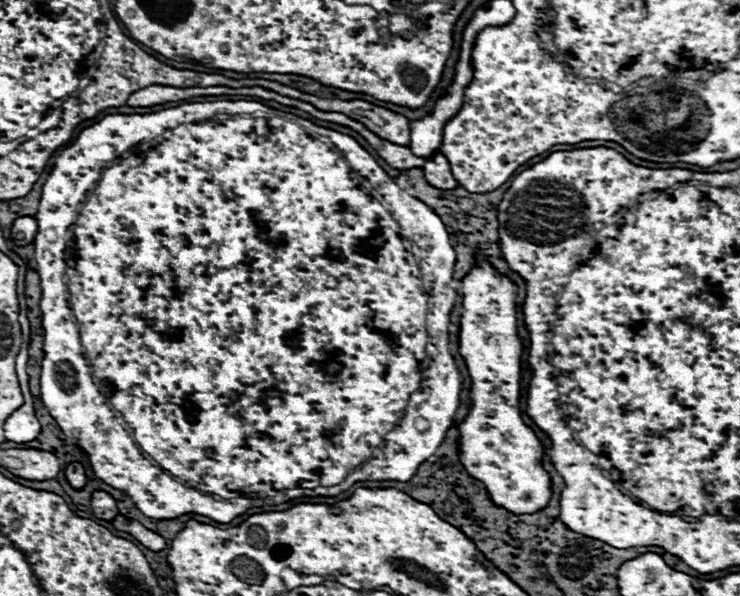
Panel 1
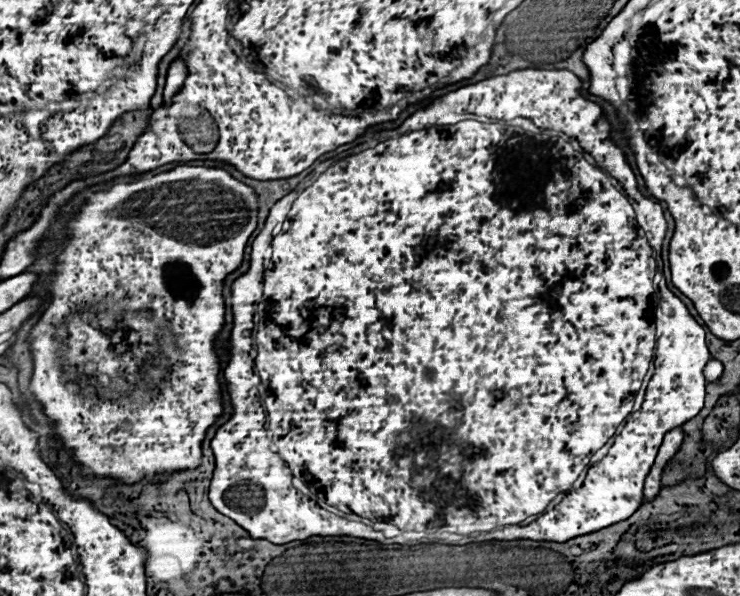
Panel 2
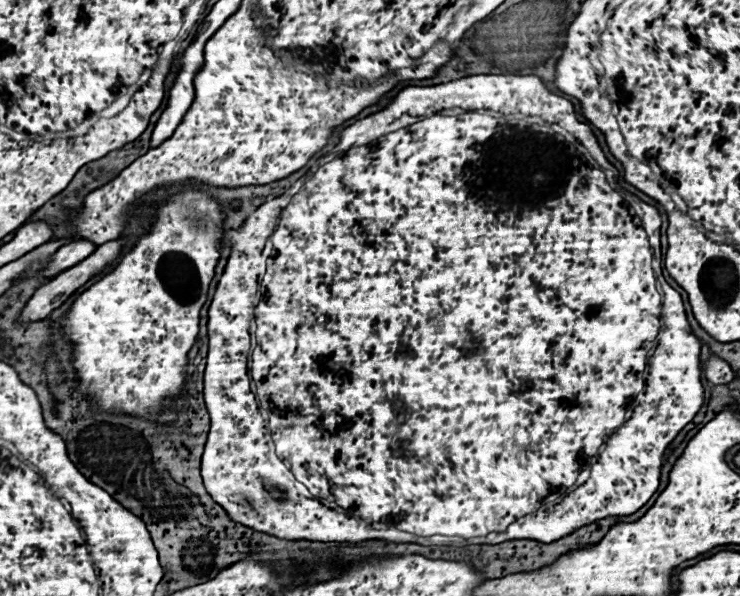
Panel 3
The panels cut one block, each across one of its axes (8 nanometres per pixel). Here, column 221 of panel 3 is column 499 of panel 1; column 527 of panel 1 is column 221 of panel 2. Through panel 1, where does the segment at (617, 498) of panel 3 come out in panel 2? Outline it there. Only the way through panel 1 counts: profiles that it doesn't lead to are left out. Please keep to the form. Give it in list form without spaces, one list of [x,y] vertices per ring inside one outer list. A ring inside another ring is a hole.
[[[526,68],[526,70],[514,70],[514,72],[510,72],[510,74],[506,74],[506,76],[494,76],[494,78],[488,78],[488,80],[482,80],[482,82],[476,82],[476,84],[468,84],[468,86],[464,86],[464,88],[458,88],[458,90],[454,90],[454,92],[448,92],[448,94],[444,94],[444,96],[438,96],[438,98],[434,98],[434,100],[432,100],[432,104],[428,104],[428,106],[426,106],[426,108],[422,108],[422,110],[416,110],[416,112],[414,112],[414,114],[412,114],[412,116],[410,116],[410,118],[406,118],[406,120],[404,120],[404,122],[402,122],[402,124],[400,124],[400,126],[398,126],[398,128],[396,128],[396,130],[394,130],[394,132],[396,132],[396,134],[402,134],[402,136],[398,136],[398,138],[392,138],[392,140],[386,140],[386,142],[380,142],[380,144],[378,144],[378,146],[374,146],[374,148],[368,148],[368,150],[362,150],[362,152],[358,152],[358,154],[352,154],[352,156],[348,156],[348,158],[344,158],[344,160],[340,160],[340,162],[336,162],[336,164],[334,164],[334,166],[330,166],[330,168],[328,168],[328,170],[326,170],[326,172],[324,172],[324,174],[320,174],[320,176],[318,176],[318,178],[316,178],[316,180],[314,180],[314,182],[312,182],[312,184],[310,184],[310,186],[308,186],[308,188],[306,188],[306,190],[304,190],[304,192],[300,192],[300,196],[298,196],[298,198],[296,198],[296,200],[294,200],[294,204],[292,204],[292,212],[290,212],[290,216],[288,216],[288,218],[286,218],[286,214],[288,214],[288,208],[290,208],[290,204],[288,204],[288,202],[286,202],[286,204],[284,204],[284,200],[280,200],[280,202],[276,202],[276,204],[274,204],[274,206],[272,206],[272,208],[270,208],[270,214],[268,214],[268,218],[266,218],[266,222],[264,222],[264,228],[262,228],[262,230],[260,230],[260,234],[258,234],[258,236],[256,236],[256,238],[254,238],[254,242],[252,242],[252,252],[250,252],[250,268],[248,268],[248,272],[246,272],[246,274],[242,274],[242,276],[238,276],[238,278],[236,278],[236,280],[234,280],[234,282],[232,282],[232,286],[230,286],[230,300],[232,300],[232,314],[234,314],[234,326],[232,326],[232,332],[230,332],[230,340],[228,340],[228,350],[226,350],[226,352],[228,352],[228,364],[226,364],[226,368],[224,368],[224,380],[226,380],[226,382],[228,382],[228,384],[226,384],[226,388],[228,388],[228,396],[230,396],[230,404],[232,404],[232,416],[230,416],[230,420],[228,420],[228,422],[224,422],[224,424],[222,424],[222,426],[220,426],[220,428],[218,428],[218,432],[216,432],[216,436],[214,436],[214,438],[212,438],[212,442],[210,442],[210,446],[212,446],[212,452],[214,452],[214,458],[216,458],[216,468],[214,468],[214,476],[212,476],[212,482],[210,482],[210,492],[208,492],[208,496],[210,496],[210,502],[212,502],[212,506],[214,506],[214,508],[216,508],[216,510],[218,510],[218,512],[220,512],[220,514],[224,514],[224,516],[228,516],[228,518],[232,518],[232,520],[234,520],[234,522],[236,522],[236,524],[238,524],[238,526],[242,526],[242,528],[244,528],[244,530],[246,530],[246,532],[248,532],[248,534],[250,534],[250,536],[252,536],[252,538],[264,538],[264,540],[270,540],[270,542],[274,542],[274,544],[288,544],[288,542],[292,542],[292,540],[306,540],[306,538],[310,538],[310,536],[354,536],[354,538],[364,538],[364,540],[376,540],[376,542],[382,542],[382,544],[428,544],[428,540],[436,540],[436,542],[440,542],[440,544],[442,544],[442,542],[444,542],[444,544],[454,544],[454,534],[462,534],[462,536],[468,536],[468,534],[472,534],[472,532],[490,532],[490,530],[494,530],[494,528],[496,528],[496,526],[510,526],[510,524],[518,524],[518,522],[522,522],[522,520],[526,520],[526,518],[528,518],[528,516],[536,516],[536,514],[540,514],[540,515],[538,515],[538,517],[537,517],[537,519],[536,519],[536,520],[534,520],[534,521],[533,521],[533,522],[532,522],[532,524],[528,524],[528,526],[510,526],[510,528],[508,528],[508,530],[494,530],[494,534],[488,534],[488,536],[486,536],[486,540],[494,540],[494,538],[496,538],[496,540],[538,540],[538,542],[566,542],[566,540],[570,540],[570,538],[576,538],[576,536],[582,536],[582,534],[590,534],[590,532],[598,532],[598,530],[602,530],[602,528],[608,528],[608,526],[612,526],[612,524],[616,524],[616,522],[622,522],[622,520],[626,520],[626,518],[630,518],[630,514],[634,514],[634,510],[638,510],[638,506],[642,506],[642,500],[644,500],[644,480],[646,480],[646,476],[648,476],[648,472],[650,472],[650,468],[652,468],[652,464],[654,464],[654,460],[656,460],[656,454],[658,454],[658,448],[660,448],[660,444],[662,444],[662,440],[664,440],[664,436],[666,436],[666,432],[670,432],[670,430],[674,430],[674,428],[678,428],[678,426],[682,426],[682,424],[684,424],[684,422],[688,422],[688,420],[690,420],[690,418],[694,418],[694,416],[696,416],[696,414],[698,414],[698,412],[700,412],[700,410],[702,410],[702,406],[704,406],[704,388],[706,388],[706,380],[704,380],[704,366],[706,366],[706,362],[708,362],[708,360],[710,360],[710,354],[708,354],[708,348],[706,348],[706,344],[704,344],[704,328],[702,328],[702,326],[700,326],[700,324],[698,324],[698,322],[696,322],[696,320],[694,320],[694,318],[692,318],[692,316],[690,316],[690,312],[688,312],[688,308],[686,308],[686,306],[684,306],[684,302],[682,302],[682,300],[680,300],[680,298],[676,298],[676,296],[674,296],[674,294],[672,294],[672,292],[670,292],[670,290],[669,290],[669,289],[668,289],[668,287],[667,287],[667,284],[666,284],[666,280],[665,280],[665,278],[664,278],[664,276],[663,276],[663,275],[662,275],[662,273],[661,273],[661,272],[660,272],[660,271],[659,271],[659,270],[658,270],[658,267],[657,267],[657,269],[656,269],[656,263],[657,263],[657,265],[662,265],[662,259],[661,259],[661,257],[655,257],[655,260],[654,260],[654,258],[652,258],[652,248],[653,248],[653,250],[654,250],[654,251],[655,251],[655,253],[656,253],[656,255],[660,255],[660,254],[661,254],[661,250],[662,250],[662,246],[663,246],[663,243],[664,243],[664,241],[665,241],[665,239],[666,239],[666,235],[667,235],[667,232],[668,232],[668,234],[670,234],[670,232],[671,232],[671,230],[673,230],[673,229],[674,229],[674,220],[672,220],[672,221],[670,221],[670,220],[668,220],[668,219],[666,219],[666,218],[665,218],[665,215],[664,215],[664,209],[663,209],[663,207],[662,207],[662,205],[661,205],[661,204],[660,204],[660,202],[661,202],[661,201],[657,201],[657,200],[655,200],[655,199],[654,199],[654,198],[652,198],[652,197],[650,197],[650,196],[645,196],[645,195],[643,195],[643,196],[642,196],[642,194],[640,194],[640,192],[638,192],[638,188],[636,188],[636,176],[634,176],[634,172],[632,172],[632,168],[630,168],[630,166],[628,166],[628,162],[626,162],[626,158],[624,158],[624,148],[620,148],[620,146],[616,146],[616,144],[614,144],[614,142],[612,142],[612,140],[610,140],[610,132],[612,132],[612,126],[610,126],[610,122],[608,122],[608,120],[606,120],[606,118],[604,118],[604,116],[602,116],[602,108],[600,108],[600,106],[598,106],[598,104],[594,104],[594,102],[588,102],[588,100],[584,100],[584,98],[582,98],[582,94],[580,94],[580,88],[582,88],[582,82],[580,82],[580,80],[578,80],[578,78],[576,78],[576,76],[574,76],[574,74],[572,74],[572,72],[570,72],[570,70],[534,70],[534,68]],[[448,112],[454,112],[454,114],[461,114],[461,115],[455,115],[455,117],[454,117],[454,118],[453,118],[453,119],[452,119],[452,120],[451,120],[451,121],[449,121],[449,123],[450,123],[450,124],[452,124],[452,123],[453,123],[453,124],[452,124],[452,126],[434,126],[434,124],[436,124],[436,122],[438,122],[438,120],[440,120],[440,118],[442,118],[442,116],[446,116],[446,114],[448,114]],[[474,114],[478,114],[478,116],[477,116],[477,115],[474,115]],[[485,116],[490,116],[490,118],[498,118],[498,120],[511,120],[511,121],[510,121],[510,122],[509,122],[509,125],[511,125],[511,126],[514,126],[514,127],[521,127],[521,128],[523,128],[523,129],[524,129],[524,130],[525,130],[525,131],[526,131],[526,132],[530,132],[530,133],[532,133],[532,134],[540,134],[540,133],[542,133],[542,130],[541,130],[541,129],[540,129],[540,128],[550,128],[550,130],[560,130],[560,132],[564,132],[564,134],[568,134],[568,136],[570,136],[570,138],[576,138],[576,140],[578,140],[578,142],[580,142],[580,146],[582,146],[582,148],[584,148],[584,150],[590,150],[590,155],[589,155],[589,154],[586,154],[586,153],[583,153],[583,155],[584,155],[584,156],[585,156],[585,158],[587,158],[587,161],[588,161],[588,162],[589,162],[589,163],[590,163],[590,164],[588,164],[588,162],[586,162],[586,160],[584,160],[584,156],[568,156],[568,158],[552,158],[552,156],[550,156],[550,152],[548,152],[548,142],[538,142],[538,140],[534,140],[534,138],[528,138],[528,136],[524,136],[524,134],[510,134],[510,132],[508,132],[508,130],[506,130],[506,128],[504,128],[504,126],[502,126],[502,124],[492,124],[492,122],[491,122],[491,119],[490,119],[490,118],[488,118],[488,117],[485,117]],[[518,116],[522,116],[522,118],[521,118],[521,117],[518,117]],[[514,118],[515,118],[515,119],[514,119]],[[525,118],[530,118],[530,120],[529,120],[529,119],[525,119]],[[470,119],[472,119],[472,120],[470,120]],[[531,120],[532,120],[532,121],[531,121]],[[460,121],[462,121],[462,122],[460,122]],[[478,121],[480,121],[480,122],[478,122]],[[533,122],[534,122],[534,124],[538,124],[538,127],[536,127],[536,126],[535,126],[535,125],[534,125],[534,124],[533,124]],[[455,123],[458,123],[458,124],[455,124]],[[428,126],[430,126],[430,128],[428,128]],[[420,128],[424,128],[424,130],[420,130]],[[412,130],[416,130],[416,132],[412,132]],[[406,132],[408,132],[408,134],[406,134]],[[595,160],[596,160],[596,164],[598,164],[598,166],[600,166],[600,164],[602,164],[602,166],[600,166],[600,168],[604,168],[604,170],[606,170],[606,172],[608,172],[608,174],[607,174],[607,175],[608,175],[608,176],[606,176],[606,172],[604,172],[604,170],[600,170],[600,168],[598,168],[598,166],[594,166],[594,162],[595,162]],[[454,166],[456,166],[456,168],[454,168]],[[446,174],[448,174],[448,178],[446,178]],[[534,174],[536,174],[536,204],[534,204],[534,200],[532,200],[532,198],[530,198],[530,200],[528,200],[528,194],[526,194],[526,192],[534,192]],[[609,174],[614,174],[614,178],[613,178],[613,177],[611,177],[611,176],[610,176],[610,175],[609,175]],[[608,177],[609,177],[609,179],[610,179],[610,180],[608,180]],[[615,178],[616,178],[616,179],[615,179]],[[408,180],[410,180],[410,182],[408,182]],[[442,180],[444,180],[444,182],[442,182]],[[617,180],[620,180],[620,183],[619,183],[619,182],[618,182],[618,181],[617,181]],[[610,181],[611,181],[611,183],[612,183],[612,184],[613,184],[613,186],[612,186],[612,184],[610,184]],[[621,184],[622,184],[622,186],[621,186]],[[460,186],[462,186],[462,188],[460,188]],[[614,187],[615,187],[615,188],[614,188]],[[530,188],[532,188],[532,190],[530,190]],[[622,188],[624,188],[624,192],[626,192],[626,194],[628,194],[628,196],[630,196],[630,198],[632,198],[632,200],[634,200],[634,202],[636,202],[636,204],[637,204],[637,206],[634,206],[634,208],[636,208],[636,214],[634,214],[634,210],[632,210],[632,206],[630,206],[630,202],[628,202],[628,198],[626,198],[626,196],[622,196],[622,194],[620,194],[620,192],[618,192],[618,190],[619,190],[619,191],[621,191],[621,192],[623,192],[623,189],[622,189]],[[616,189],[617,189],[617,190],[616,190]],[[512,192],[514,192],[514,194],[512,194]],[[524,196],[526,196],[526,198],[524,198]],[[284,220],[286,220],[286,222],[284,222]],[[636,221],[637,221],[637,223],[638,223],[638,224],[640,224],[640,226],[642,226],[642,228],[644,228],[644,229],[642,229],[642,228],[638,228],[638,224],[636,224]],[[282,222],[284,222],[284,226],[282,226],[282,230],[280,230],[280,234],[278,234],[278,236],[274,236],[274,228],[276,228],[276,224],[282,224]],[[646,236],[647,236],[647,237],[646,237]],[[272,238],[274,238],[274,240],[272,240]],[[574,238],[576,238],[576,240],[574,240]],[[568,246],[570,246],[570,248],[568,248]],[[650,246],[651,246],[651,247],[652,247],[652,248],[650,248]],[[272,248],[274,248],[274,260],[272,260],[272,266],[270,266],[270,268],[268,268],[268,270],[266,270],[266,266],[268,266],[268,264],[270,264],[270,258],[272,258]],[[564,248],[566,248],[566,252],[564,252]],[[560,252],[562,252],[562,254],[560,254]],[[264,270],[266,270],[266,272],[264,272]],[[654,274],[655,274],[655,275],[654,275]],[[262,278],[264,278],[264,296],[266,296],[266,306],[264,306],[264,298],[262,298]],[[652,278],[653,278],[653,288],[652,288]],[[638,292],[642,292],[642,296],[628,296],[628,294],[638,294]],[[654,305],[655,305],[655,306],[657,306],[657,309],[659,309],[659,310],[658,310],[658,311],[659,311],[659,312],[661,312],[661,313],[662,313],[662,316],[661,316],[661,315],[660,315],[660,314],[659,314],[659,315],[658,315],[658,314],[657,314],[657,316],[656,316],[656,319],[658,319],[658,320],[661,320],[661,321],[662,321],[662,322],[664,322],[664,332],[662,332],[662,336],[660,336],[660,337],[659,337],[659,338],[658,338],[658,339],[657,339],[657,341],[656,341],[656,334],[654,334],[654,330],[656,330],[656,324],[654,324]],[[264,308],[266,308],[266,316],[264,316]],[[576,318],[580,318],[580,320],[582,320],[582,318],[584,318],[584,324],[582,324],[582,322],[580,322],[580,320],[578,320],[578,322],[574,322],[574,320],[576,320]],[[260,320],[264,320],[264,322],[262,322],[262,324],[258,324],[258,322],[260,322]],[[572,322],[574,322],[574,324],[572,324]],[[256,324],[258,324],[258,334],[256,334],[256,338],[254,338],[254,328],[256,328]],[[256,340],[258,340],[258,346],[256,346]],[[654,344],[656,344],[656,347],[655,347],[655,350],[654,350]],[[652,350],[654,350],[654,365],[656,365],[656,368],[655,368],[655,370],[654,370],[654,376],[652,376],[652,380],[650,380],[650,382],[648,382],[648,390],[646,390],[646,396],[644,396],[644,402],[642,402],[642,408],[640,408],[640,410],[636,410],[636,412],[632,412],[632,404],[634,404],[634,396],[636,396],[636,392],[638,392],[638,390],[640,390],[640,384],[642,384],[642,378],[644,378],[644,374],[646,374],[646,372],[648,372],[648,366],[650,366],[650,360],[652,360]],[[566,360],[568,360],[568,362],[566,362]],[[682,360],[684,360],[684,362],[682,362]],[[254,364],[256,364],[256,370],[258,370],[258,374],[254,374]],[[259,384],[260,384],[260,386],[262,386],[262,388],[264,388],[264,392],[262,392],[262,394],[260,394],[260,396],[259,396],[259,395],[258,395],[258,393],[259,393],[259,390],[258,390],[258,386],[259,386]],[[262,396],[266,396],[266,398],[264,398],[264,404],[266,404],[266,410],[268,410],[268,429],[267,429],[267,427],[264,427],[264,426],[265,426],[265,424],[266,424],[266,422],[267,422],[267,414],[266,414],[266,410],[264,410],[264,408],[262,408],[262,402],[260,402],[260,400],[262,400]],[[628,400],[632,400],[632,402],[628,402]],[[600,408],[610,408],[610,410],[600,410]],[[630,412],[632,412],[632,414],[630,414]],[[628,414],[630,414],[630,416],[628,416]],[[572,416],[574,416],[574,418],[572,418]],[[626,416],[628,416],[628,418],[626,418]],[[624,418],[626,418],[626,424],[624,424],[624,428],[622,428],[622,432],[620,432],[620,434],[616,434],[616,428],[618,428],[618,424],[620,424],[620,422],[624,422]],[[262,430],[264,430],[264,432],[262,432]],[[268,430],[270,430],[270,432],[272,432],[272,434],[269,434],[269,432],[268,432]],[[614,434],[616,434],[616,438],[614,438],[614,444],[612,444],[612,448],[610,448],[610,450],[608,450],[608,454],[606,454],[606,458],[602,458],[602,460],[600,460],[600,462],[596,462],[596,464],[594,464],[594,466],[592,466],[592,468],[590,468],[590,470],[588,470],[588,474],[586,474],[586,480],[584,480],[584,484],[582,484],[582,486],[580,486],[580,488],[576,488],[576,490],[570,490],[570,486],[572,486],[572,482],[574,482],[574,480],[576,480],[576,478],[578,478],[578,476],[580,476],[580,474],[582,474],[582,472],[584,472],[584,470],[586,470],[586,466],[588,466],[588,462],[590,462],[590,456],[592,456],[592,454],[594,454],[594,452],[596,452],[596,450],[600,450],[600,448],[602,448],[602,446],[604,446],[604,444],[606,444],[606,442],[608,442],[608,440],[610,440],[610,438],[612,438],[612,436],[614,436]],[[238,448],[240,448],[240,450],[238,450]],[[271,450],[272,450],[272,451],[271,451]],[[282,460],[284,460],[284,462],[286,462],[286,464],[288,464],[288,466],[286,466],[286,464],[284,464],[284,462],[282,462]],[[288,468],[289,468],[289,469],[290,469],[290,470],[291,470],[291,472],[290,472],[290,470],[288,470]],[[292,475],[293,475],[293,476],[294,476],[294,477],[301,477],[301,478],[302,478],[302,480],[303,480],[303,481],[304,481],[304,482],[306,482],[306,484],[308,484],[308,486],[309,486],[309,488],[310,488],[310,490],[312,490],[312,491],[313,491],[313,492],[317,492],[317,488],[318,488],[318,490],[320,490],[320,492],[326,492],[326,502],[328,502],[328,504],[336,504],[336,506],[338,506],[338,508],[340,508],[340,510],[342,510],[342,512],[346,512],[346,514],[356,514],[356,516],[362,516],[362,518],[368,518],[368,520],[372,520],[372,522],[382,522],[382,520],[390,520],[390,518],[392,518],[392,516],[398,516],[398,518],[400,518],[400,516],[402,516],[402,522],[404,522],[404,526],[402,526],[402,530],[406,530],[406,532],[402,532],[402,534],[398,534],[398,536],[394,536],[394,538],[386,538],[386,536],[384,536],[384,534],[382,534],[382,532],[380,532],[380,530],[374,530],[374,528],[372,528],[372,526],[368,526],[368,524],[362,524],[362,522],[354,522],[354,520],[346,520],[346,518],[340,518],[340,516],[336,516],[336,514],[332,514],[332,512],[328,512],[328,510],[324,510],[324,508],[320,508],[320,506],[318,506],[318,504],[316,504],[316,502],[314,502],[314,500],[308,500],[308,498],[304,498],[304,496],[300,496],[300,494],[298,494],[298,490],[296,490],[296,488],[294,488],[294,486],[292,486]],[[244,480],[250,480],[250,484],[244,484]],[[566,490],[570,490],[570,494],[566,494],[566,498],[564,498],[564,500],[562,500],[562,502],[560,502],[560,504],[558,504],[558,506],[554,506],[554,508],[552,508],[552,510],[548,510],[548,512],[546,512],[546,514],[542,514],[542,512],[544,512],[544,510],[546,510],[546,508],[548,508],[548,504],[550,504],[550,502],[552,502],[552,500],[554,500],[554,498],[556,498],[556,496],[558,496],[558,494],[560,494],[560,492],[566,492]],[[282,508],[284,508],[284,510],[282,510]],[[541,514],[542,514],[542,515],[541,515]],[[434,528],[446,528],[446,532],[454,532],[454,534],[446,534],[446,536],[440,536],[440,538],[432,538],[432,536],[422,536],[422,532],[430,532],[430,530],[434,530]],[[410,530],[416,530],[416,532],[410,532]]]

